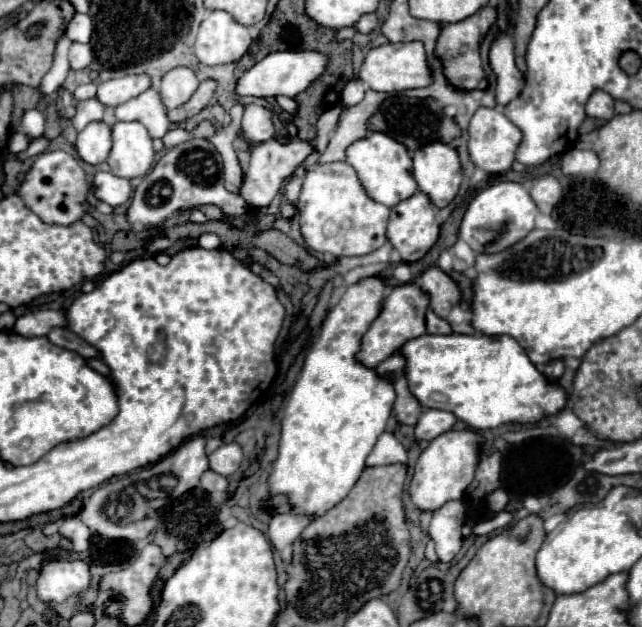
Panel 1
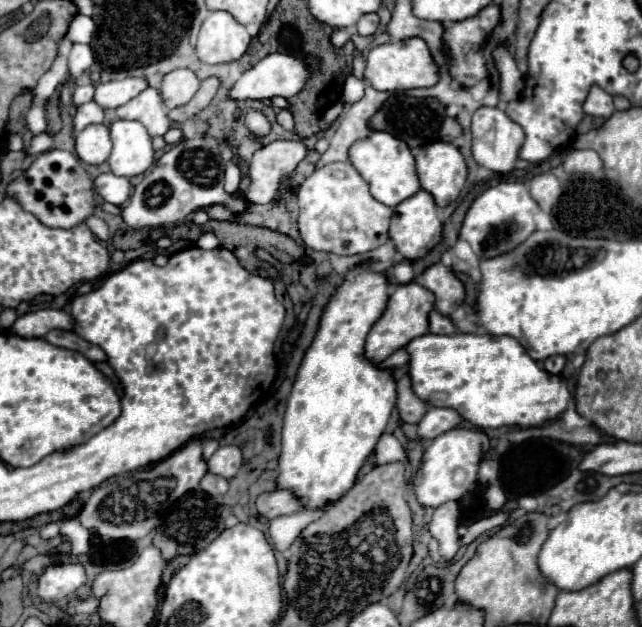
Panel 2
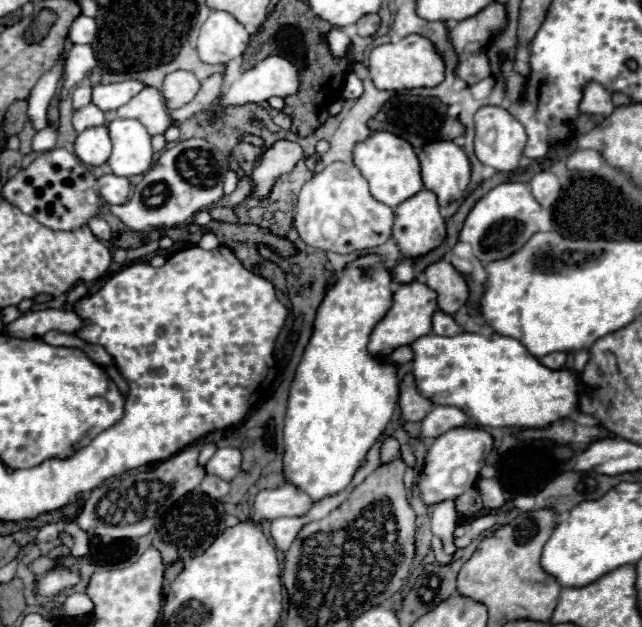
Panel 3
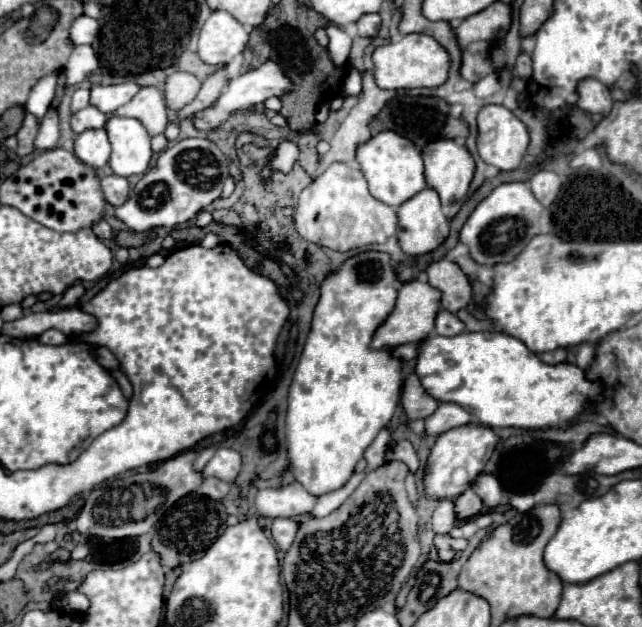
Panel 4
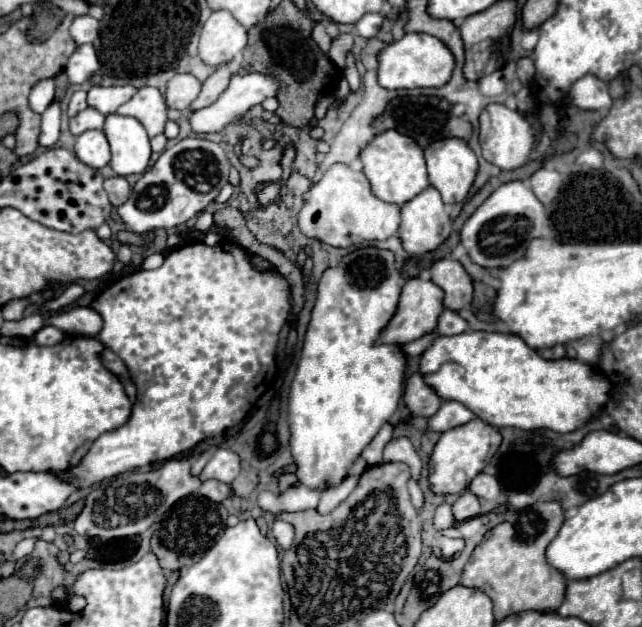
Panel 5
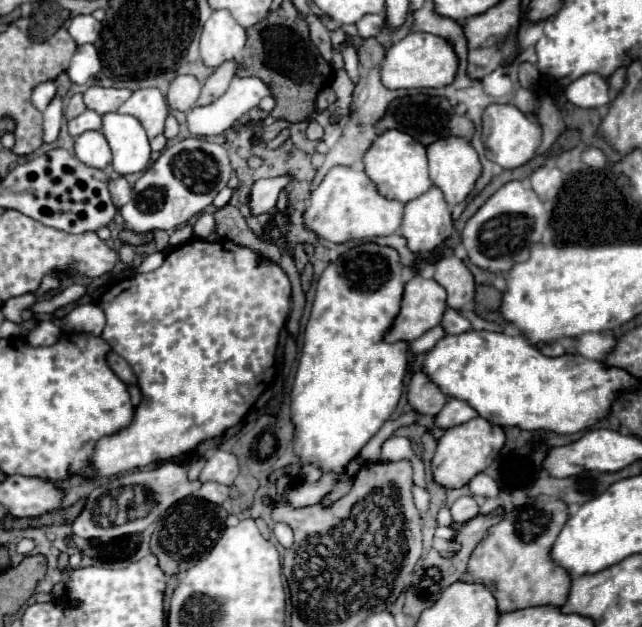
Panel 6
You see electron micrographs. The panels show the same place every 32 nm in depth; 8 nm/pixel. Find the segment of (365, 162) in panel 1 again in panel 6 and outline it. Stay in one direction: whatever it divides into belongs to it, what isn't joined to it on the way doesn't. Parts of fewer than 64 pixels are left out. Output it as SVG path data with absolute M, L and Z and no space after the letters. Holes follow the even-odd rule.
M388 130L378 136L378 140L370 146L370 152L366 152L364 156L364 172L370 176L370 180L374 180L376 188L384 196L402 202L410 202L434 186L428 174L426 146L414 140L410 134L398 130Z

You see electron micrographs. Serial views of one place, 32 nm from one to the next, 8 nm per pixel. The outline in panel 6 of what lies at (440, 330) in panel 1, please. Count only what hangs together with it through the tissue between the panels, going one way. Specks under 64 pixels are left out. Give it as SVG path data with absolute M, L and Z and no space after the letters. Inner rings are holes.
M448 310L442 318L442 326L448 334L462 334L462 332L468 332L472 328L468 318L464 318L458 310Z

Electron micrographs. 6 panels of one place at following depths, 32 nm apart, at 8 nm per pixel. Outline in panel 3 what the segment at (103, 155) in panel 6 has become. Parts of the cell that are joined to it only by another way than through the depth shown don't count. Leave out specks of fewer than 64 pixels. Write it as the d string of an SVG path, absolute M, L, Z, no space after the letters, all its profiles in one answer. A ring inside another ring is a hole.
M106 126L88 128L86 132L80 132L76 136L74 150L76 150L76 156L86 166L102 166L110 158L110 150L112 150Z

